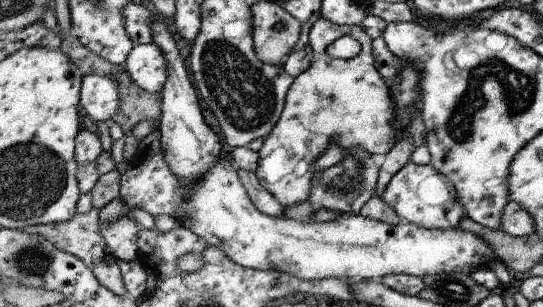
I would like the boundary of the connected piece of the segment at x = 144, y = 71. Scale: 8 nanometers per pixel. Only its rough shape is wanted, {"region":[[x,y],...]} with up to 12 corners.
{"region":[[155,43],[135,45],[126,71],[149,94],[160,94],[169,62]]}

